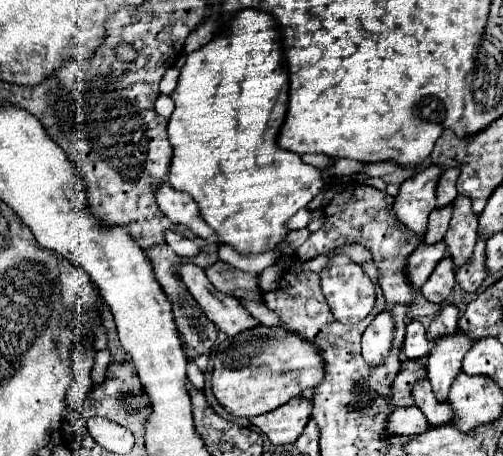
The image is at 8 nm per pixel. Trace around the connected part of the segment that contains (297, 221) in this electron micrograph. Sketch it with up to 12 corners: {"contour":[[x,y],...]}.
{"contour":[[299,209],[287,225],[289,229],[305,229],[313,211]]}

